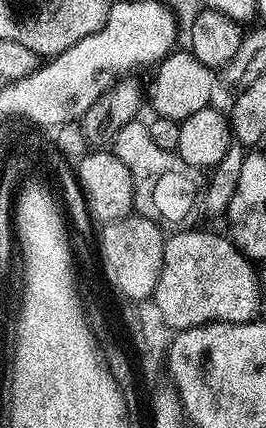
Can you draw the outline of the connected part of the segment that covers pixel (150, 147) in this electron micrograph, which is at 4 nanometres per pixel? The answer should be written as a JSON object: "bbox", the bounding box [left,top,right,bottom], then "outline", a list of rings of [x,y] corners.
{"bbox":[112,120,204,223],"outline":[[[142,120],[124,124],[124,128],[116,132],[112,152],[120,164],[128,168],[128,176],[132,176],[134,210],[137,213],[157,223],[189,223],[186,221],[193,216],[197,206],[199,209],[204,194],[204,174],[199,167],[188,164],[173,150],[159,148],[152,140],[149,125]]]}

